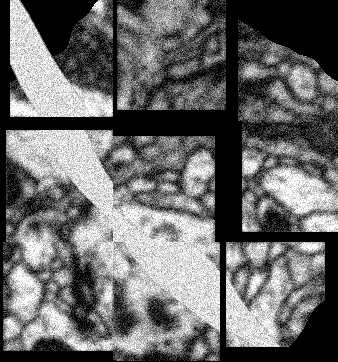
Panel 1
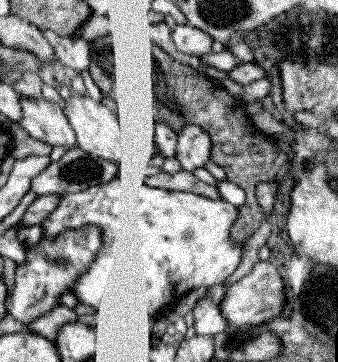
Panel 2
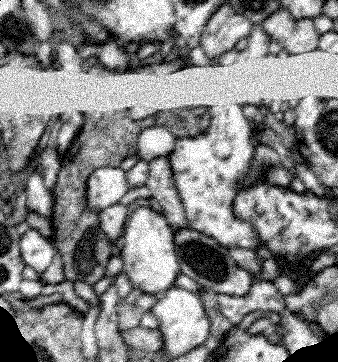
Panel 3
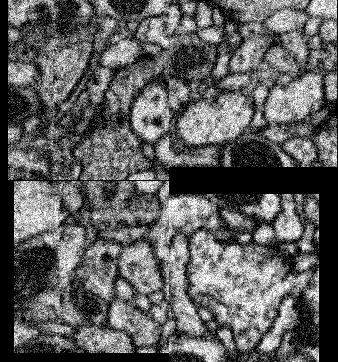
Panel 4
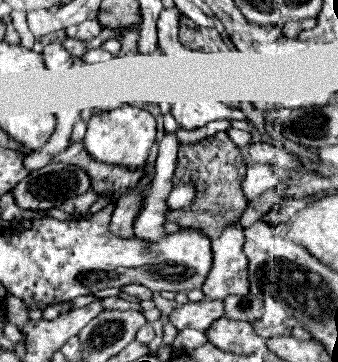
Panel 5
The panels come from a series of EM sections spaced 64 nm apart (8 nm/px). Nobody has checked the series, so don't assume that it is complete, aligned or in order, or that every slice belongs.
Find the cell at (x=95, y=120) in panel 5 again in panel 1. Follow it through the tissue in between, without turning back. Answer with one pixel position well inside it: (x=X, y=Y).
(x=294, y=189)

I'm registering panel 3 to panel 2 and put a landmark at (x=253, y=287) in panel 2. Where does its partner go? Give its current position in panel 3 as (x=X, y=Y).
(x=220, y=36)

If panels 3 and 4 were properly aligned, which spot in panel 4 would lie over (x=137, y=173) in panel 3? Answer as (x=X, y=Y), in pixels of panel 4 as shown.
(x=159, y=158)

